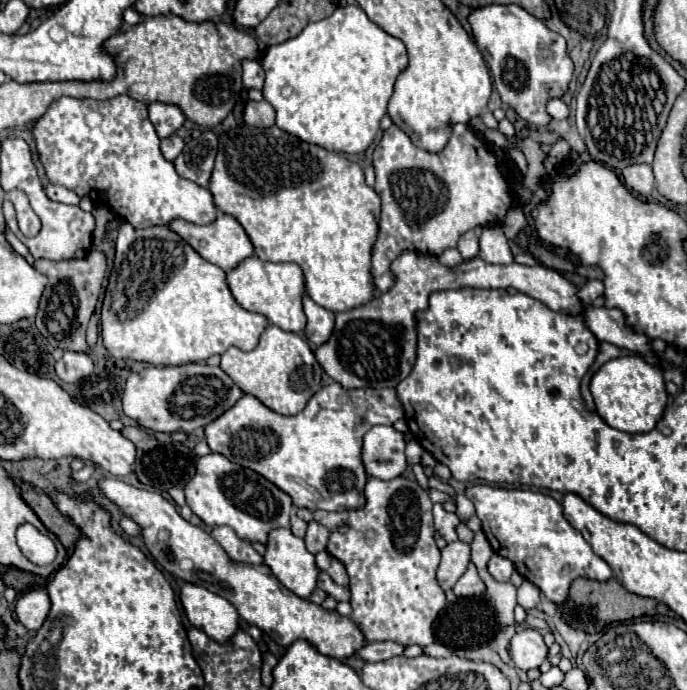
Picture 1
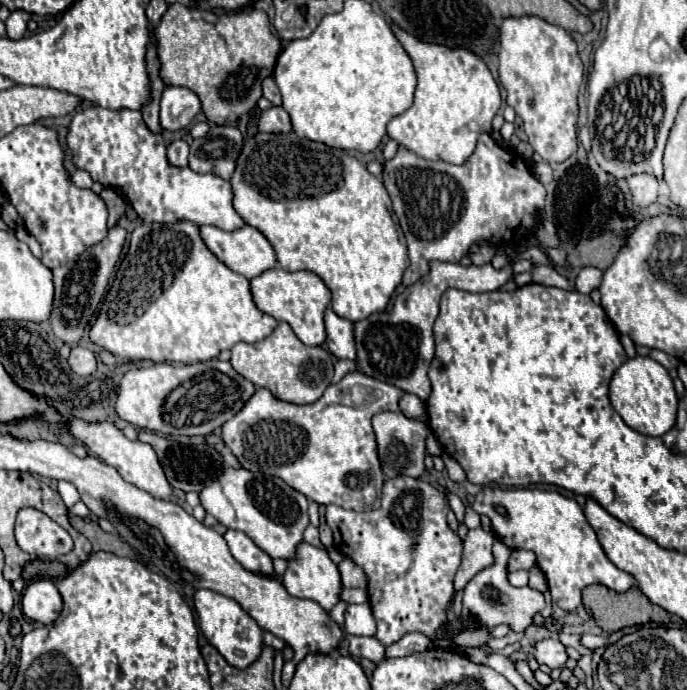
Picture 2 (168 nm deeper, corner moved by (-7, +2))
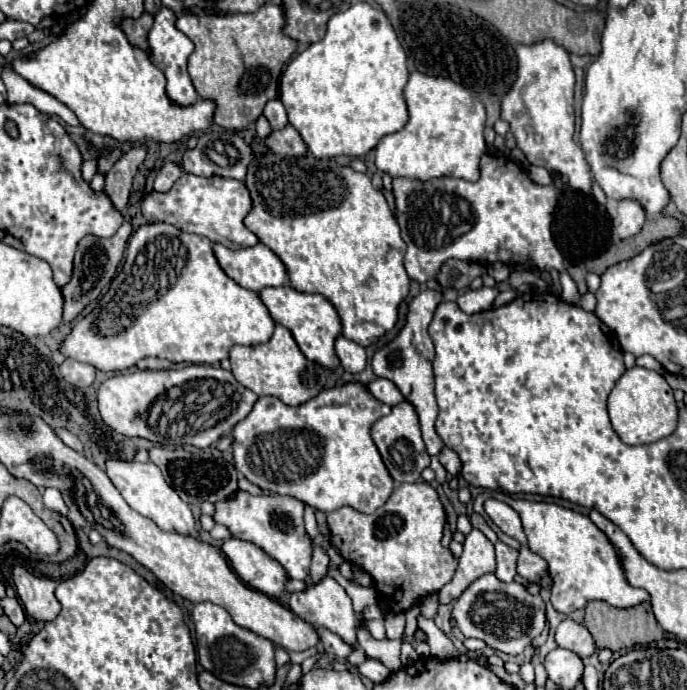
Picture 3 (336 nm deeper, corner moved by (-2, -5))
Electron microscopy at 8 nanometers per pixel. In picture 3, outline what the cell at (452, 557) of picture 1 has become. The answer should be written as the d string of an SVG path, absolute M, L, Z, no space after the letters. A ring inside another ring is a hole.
M472 529L466 535L464 551L460 555L460 565L456 569L454 579L446 587L442 587L442 591L438 593L440 605L446 605L452 599L458 599L472 581L494 571L496 571L494 545L478 529Z

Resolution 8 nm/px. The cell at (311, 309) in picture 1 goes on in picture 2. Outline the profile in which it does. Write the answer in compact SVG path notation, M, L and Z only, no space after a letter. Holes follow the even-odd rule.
M327 310L325 314L325 328L327 328L327 348L337 358L355 360L355 336L353 336L353 324L349 320L339 318L333 310Z

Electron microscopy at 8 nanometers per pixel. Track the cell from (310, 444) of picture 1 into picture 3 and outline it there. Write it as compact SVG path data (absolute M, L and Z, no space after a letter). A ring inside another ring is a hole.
M346 383L340 387L324 389L314 399L298 407L284 405L276 397L260 397L254 403L250 415L242 419L242 423L236 423L232 429L234 465L250 483L258 485L260 489L296 497L312 509L330 513L338 507L352 507L364 515L370 515L382 507L392 493L392 477L388 475L382 457L370 437L370 425L390 411L392 407L378 401L362 383Z

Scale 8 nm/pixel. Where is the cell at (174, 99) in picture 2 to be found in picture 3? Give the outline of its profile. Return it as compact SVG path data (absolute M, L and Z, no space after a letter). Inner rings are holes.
M162 7L156 15L154 15L154 25L150 29L150 47L152 47L152 55L150 55L150 61L166 75L166 95L172 103L180 105L180 107L188 107L188 105L194 105L198 101L198 93L188 77L188 71L186 71L186 61L188 61L188 55L194 51L194 43L176 29L174 25L176 21L176 15Z

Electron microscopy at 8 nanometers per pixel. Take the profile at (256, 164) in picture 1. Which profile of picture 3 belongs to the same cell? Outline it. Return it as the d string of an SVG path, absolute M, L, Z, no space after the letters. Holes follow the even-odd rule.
M266 151L252 159L244 183L252 197L252 209L244 219L246 227L280 257L294 289L320 293L336 307L346 339L366 347L396 325L398 305L410 287L410 277L404 269L406 243L400 239L400 227L386 197L372 187L368 175L352 167L342 167L334 159L316 159L310 153L302 157L282 157L274 151Z

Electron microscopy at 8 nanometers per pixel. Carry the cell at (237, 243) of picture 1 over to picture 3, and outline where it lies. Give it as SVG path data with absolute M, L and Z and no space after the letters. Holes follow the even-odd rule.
M214 243L214 255L222 271L250 291L288 285L284 263L262 243L246 249L228 249L226 245Z

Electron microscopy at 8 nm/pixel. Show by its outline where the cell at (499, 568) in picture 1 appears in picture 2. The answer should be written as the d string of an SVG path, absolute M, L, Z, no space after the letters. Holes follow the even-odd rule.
M513 550L511 560L509 560L509 570L531 570L535 566L537 558L535 552L531 550Z

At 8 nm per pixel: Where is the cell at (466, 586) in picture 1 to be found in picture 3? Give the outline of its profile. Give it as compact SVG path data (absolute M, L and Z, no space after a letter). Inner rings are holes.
M486 573L476 579L454 603L452 617L466 637L478 637L488 643L488 647L518 655L526 645L532 643L544 629L544 601L538 595L530 595L520 583L502 583L494 573Z

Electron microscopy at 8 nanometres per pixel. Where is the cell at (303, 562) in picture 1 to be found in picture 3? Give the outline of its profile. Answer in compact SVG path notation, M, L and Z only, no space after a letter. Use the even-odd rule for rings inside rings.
M330 575L322 577L318 583L308 585L306 589L292 593L290 595L290 609L302 617L304 621L312 623L314 627L326 627L332 633L340 635L346 643L356 643L356 631L354 631L354 609L352 609L352 601L348 597L348 593L344 591L344 587L340 587Z

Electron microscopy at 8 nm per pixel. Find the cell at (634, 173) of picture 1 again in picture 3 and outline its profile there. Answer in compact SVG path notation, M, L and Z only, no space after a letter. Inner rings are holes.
M622 199L616 205L616 217L614 217L614 231L618 239L628 239L636 235L646 221L646 211L642 211L640 203L634 203L634 199Z

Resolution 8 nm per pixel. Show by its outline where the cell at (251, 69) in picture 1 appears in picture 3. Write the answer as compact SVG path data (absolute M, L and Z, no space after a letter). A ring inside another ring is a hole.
M272 99L272 101L268 101L266 107L264 107L264 115L266 115L266 119L270 121L272 129L282 129L282 127L288 123L286 109L284 109L284 105L282 105L280 99Z

